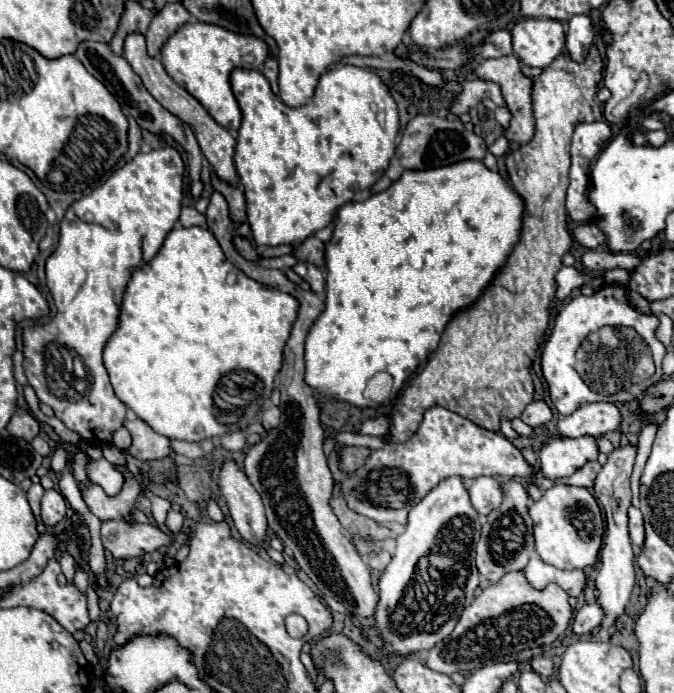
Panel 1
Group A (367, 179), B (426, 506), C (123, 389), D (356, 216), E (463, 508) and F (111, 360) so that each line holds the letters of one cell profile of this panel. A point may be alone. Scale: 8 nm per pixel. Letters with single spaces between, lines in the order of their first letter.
A
B E
C F
D

